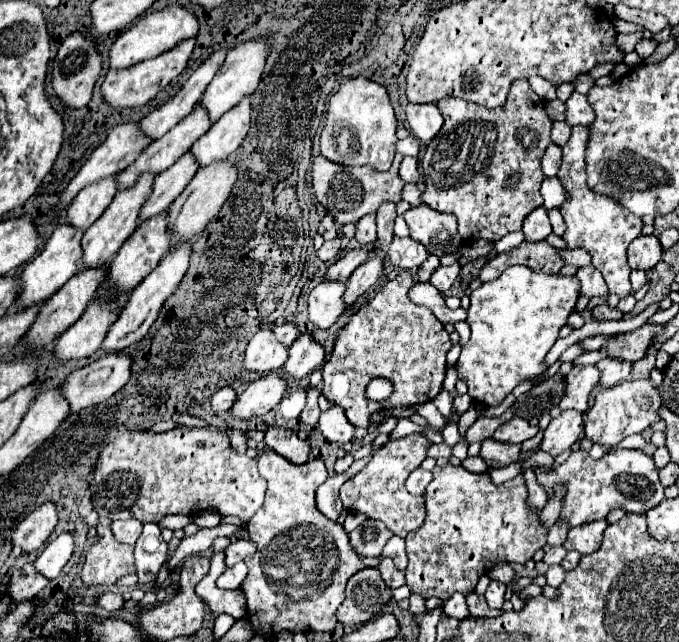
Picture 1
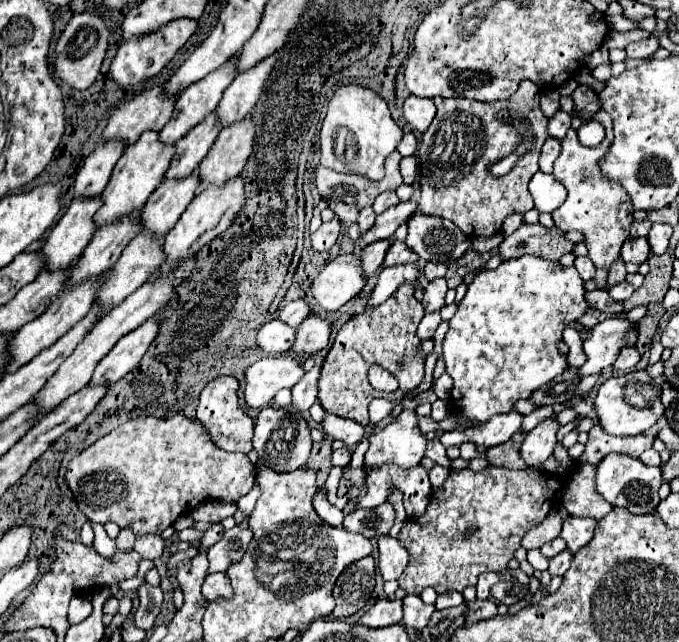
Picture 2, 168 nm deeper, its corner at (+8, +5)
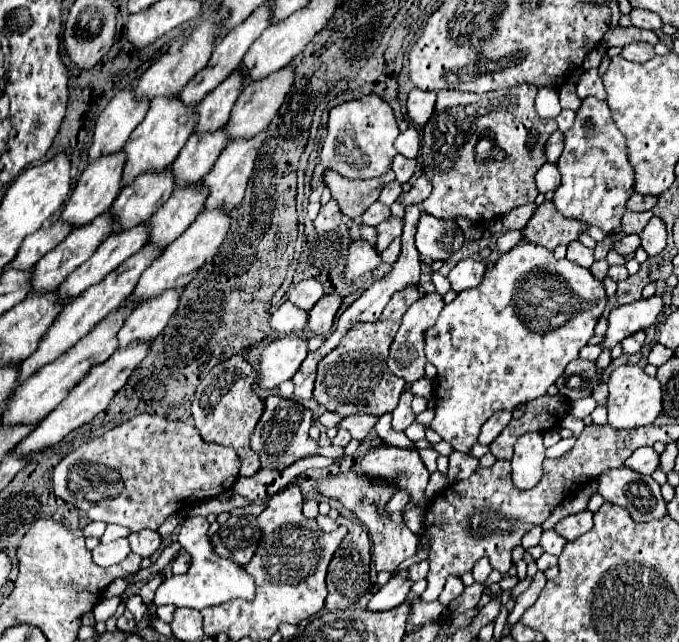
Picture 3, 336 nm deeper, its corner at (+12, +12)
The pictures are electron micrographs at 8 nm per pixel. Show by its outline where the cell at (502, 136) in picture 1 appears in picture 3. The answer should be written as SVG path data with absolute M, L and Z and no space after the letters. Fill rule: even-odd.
M518 84L512 90L500 90L490 94L470 94L470 92L458 92L458 90L440 90L434 114L424 126L422 134L422 172L432 184L432 194L422 202L422 208L426 214L432 214L442 220L456 220L466 218L470 222L488 222L494 218L504 216L516 206L534 202L538 196L534 174L536 170L546 162L544 158L544 144L548 136L558 128L554 120L542 120L534 110L534 96L538 88L532 84ZM498 96L506 98L504 104L500 104ZM470 110L470 112L468 112ZM486 138L490 144L490 164L482 164L480 154L476 150L478 142Z

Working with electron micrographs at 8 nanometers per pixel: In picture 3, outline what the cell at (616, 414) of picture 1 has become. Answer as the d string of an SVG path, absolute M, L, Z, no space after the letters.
M620 366L610 374L608 380L608 424L616 430L628 430L628 428L640 428L646 424L652 424L658 414L662 412L662 392L660 382L654 376L648 376L640 366Z

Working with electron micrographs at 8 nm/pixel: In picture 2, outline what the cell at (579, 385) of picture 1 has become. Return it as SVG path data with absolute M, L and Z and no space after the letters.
M608 317L600 321L592 329L592 337L584 343L584 353L588 355L586 363L580 367L580 375L586 377L590 373L604 371L612 367L618 353L626 345L626 335L636 329L636 323L628 321L626 317Z

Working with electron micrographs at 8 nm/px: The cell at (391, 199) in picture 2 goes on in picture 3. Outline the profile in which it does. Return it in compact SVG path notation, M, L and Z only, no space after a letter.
M394 180L394 182L390 182L390 184L384 186L384 190L380 192L380 198L378 198L378 200L380 200L382 204L386 204L386 206L392 206L392 204L396 202L396 198L398 198L400 192L402 192L402 186Z

